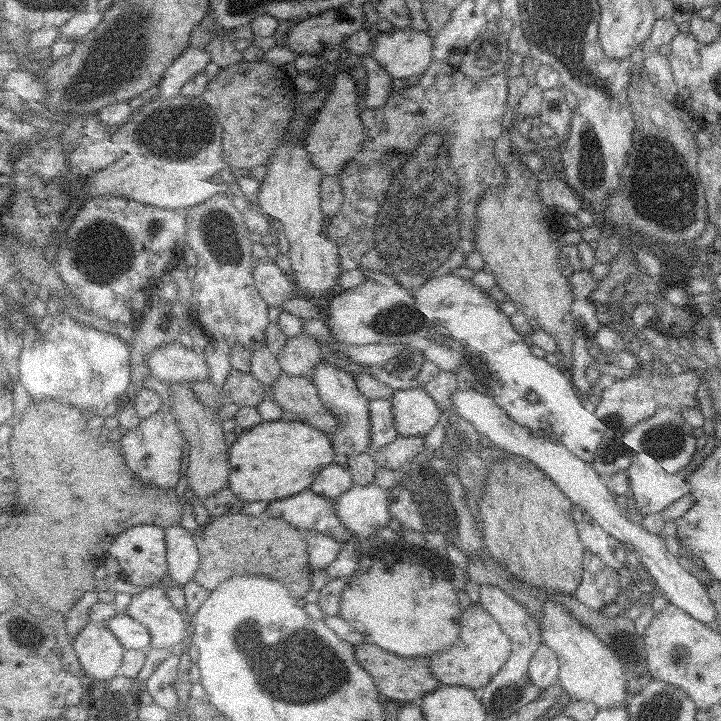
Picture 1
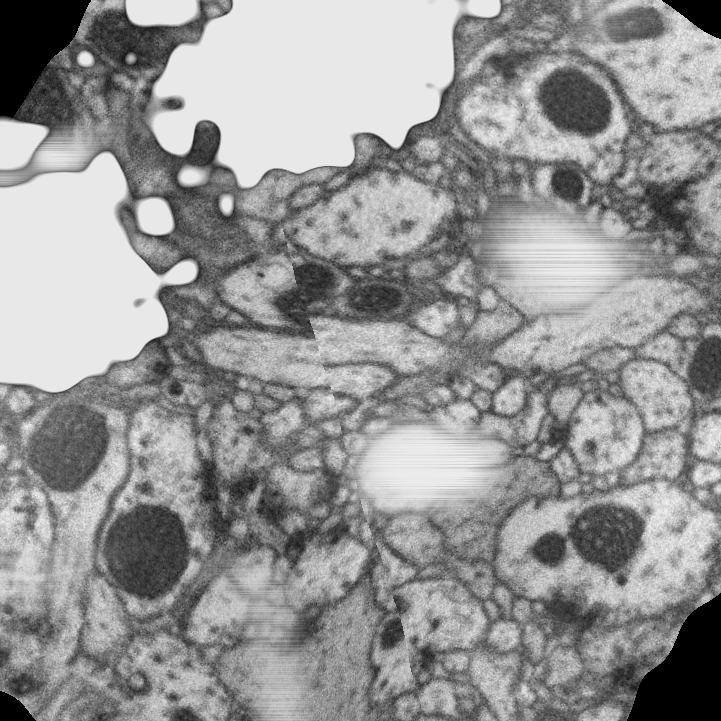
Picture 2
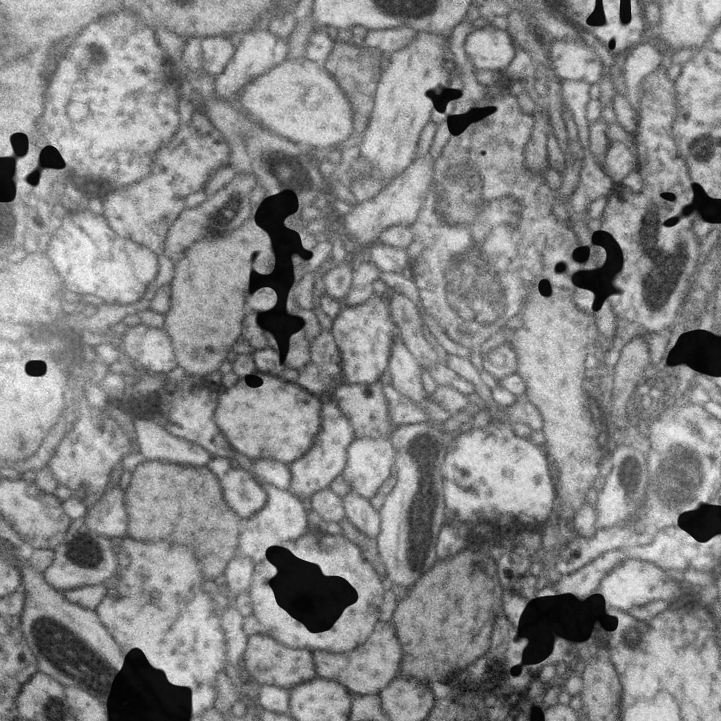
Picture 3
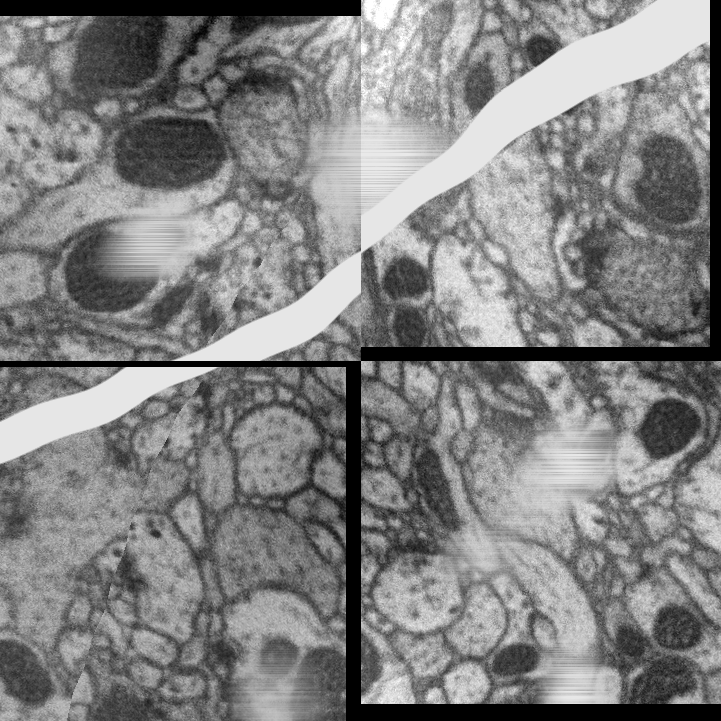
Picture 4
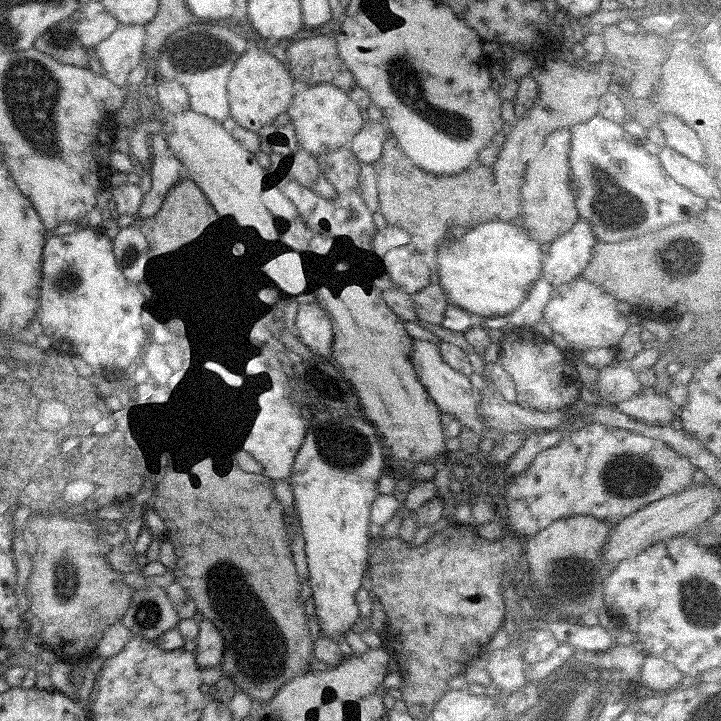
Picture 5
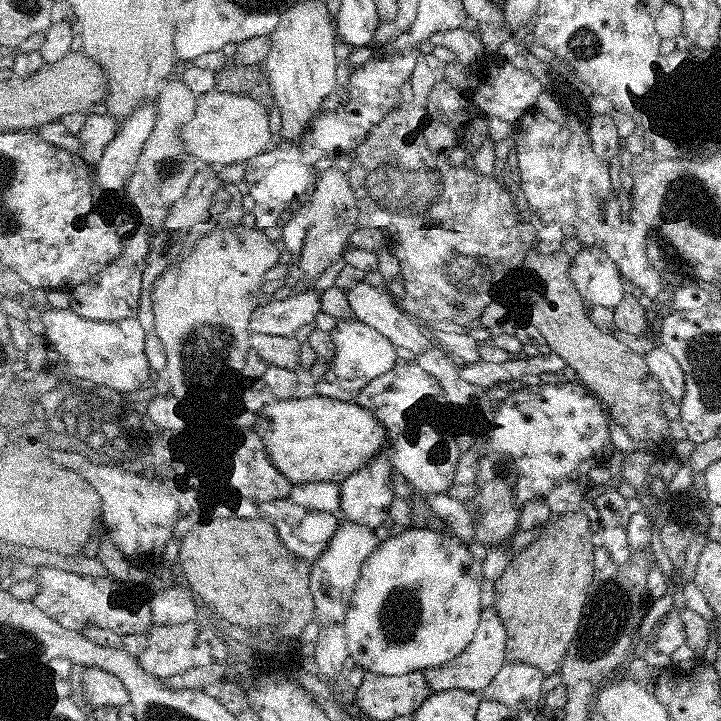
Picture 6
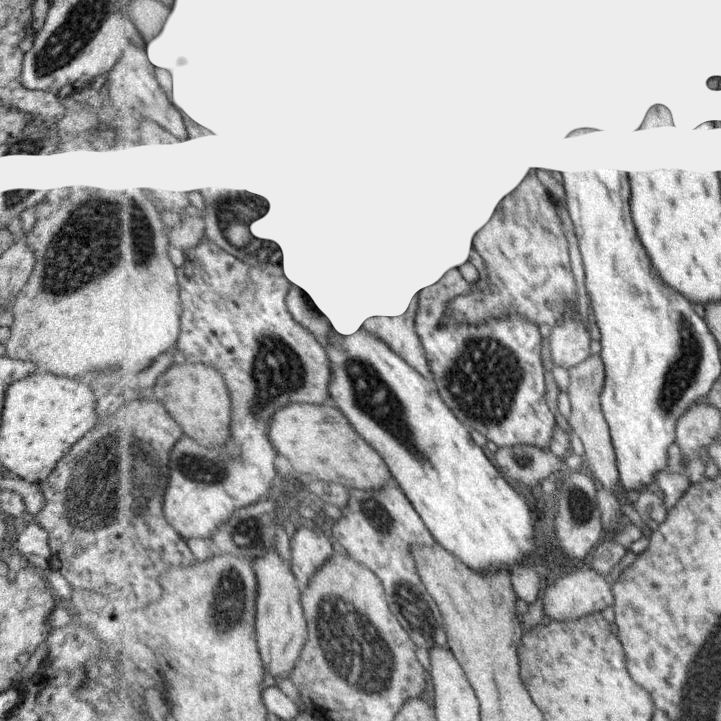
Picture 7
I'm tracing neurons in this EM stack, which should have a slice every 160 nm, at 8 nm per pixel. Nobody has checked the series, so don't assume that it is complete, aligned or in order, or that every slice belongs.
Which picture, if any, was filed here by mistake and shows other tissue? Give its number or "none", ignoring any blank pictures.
7

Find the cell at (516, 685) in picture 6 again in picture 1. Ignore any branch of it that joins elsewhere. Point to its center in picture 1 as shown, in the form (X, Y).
(545, 668)

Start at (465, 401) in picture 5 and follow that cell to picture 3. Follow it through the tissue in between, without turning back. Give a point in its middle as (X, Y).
(317, 472)

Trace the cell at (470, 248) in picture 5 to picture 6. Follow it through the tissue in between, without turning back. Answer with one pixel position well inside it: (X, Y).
(318, 437)

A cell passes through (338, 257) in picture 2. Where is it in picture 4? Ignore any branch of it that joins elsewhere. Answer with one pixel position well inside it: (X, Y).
(478, 297)

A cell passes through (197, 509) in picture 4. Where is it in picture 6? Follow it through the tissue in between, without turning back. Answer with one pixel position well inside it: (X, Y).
(177, 605)

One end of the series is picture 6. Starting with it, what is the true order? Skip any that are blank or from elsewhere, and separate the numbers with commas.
6, 3, 1, 4, 2, 5

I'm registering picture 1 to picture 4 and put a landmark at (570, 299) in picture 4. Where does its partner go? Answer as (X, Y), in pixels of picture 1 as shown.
(573, 308)

